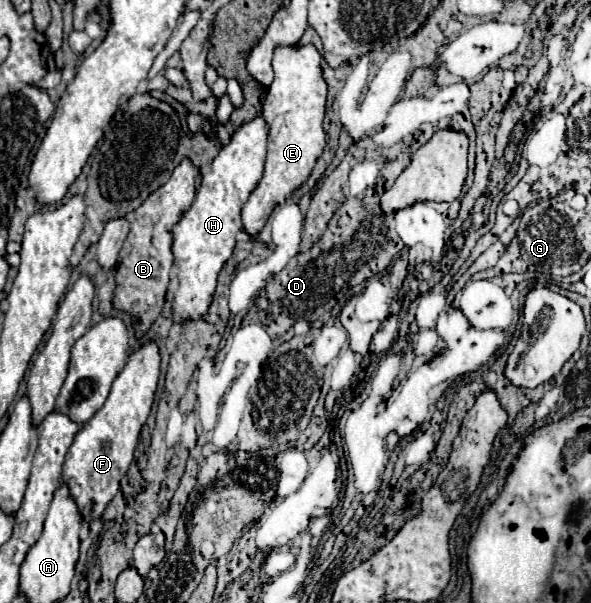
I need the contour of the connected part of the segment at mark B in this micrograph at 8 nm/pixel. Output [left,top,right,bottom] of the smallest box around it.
[113,160,199,336]

